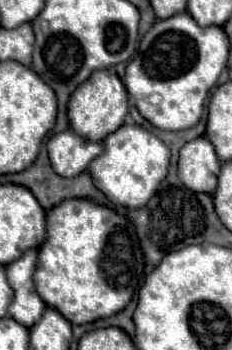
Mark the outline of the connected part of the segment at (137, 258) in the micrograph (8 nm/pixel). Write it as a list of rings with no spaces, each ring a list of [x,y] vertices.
[[[66,199],[46,213],[46,243],[38,253],[34,285],[48,307],[60,311],[70,323],[92,323],[122,311],[140,287],[144,271],[144,255],[134,225],[116,211],[102,207],[90,199]]]

